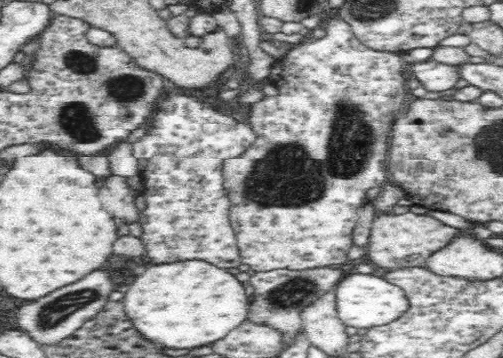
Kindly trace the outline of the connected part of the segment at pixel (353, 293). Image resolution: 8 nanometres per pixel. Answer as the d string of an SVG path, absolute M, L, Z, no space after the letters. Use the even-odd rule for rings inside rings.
M347 275L342 283L338 283L337 289L334 291L338 307L338 316L340 320L350 327L363 330L373 327L390 325L398 319L402 319L408 309L410 303L405 291L400 287L389 283L389 280L384 280L382 275L374 277L374 275Z

